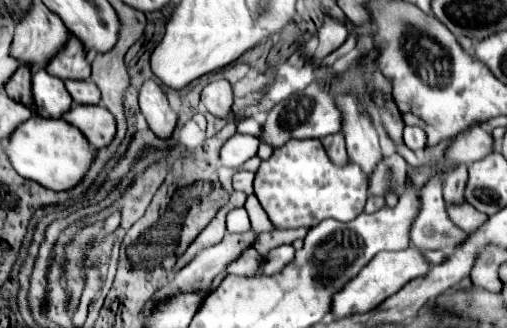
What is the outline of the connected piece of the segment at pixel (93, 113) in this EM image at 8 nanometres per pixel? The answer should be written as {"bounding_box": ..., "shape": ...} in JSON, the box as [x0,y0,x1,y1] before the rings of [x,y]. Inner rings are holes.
{"bounding_box":[63,104,117,150],"shape":[[[77,104],[71,108],[71,112],[67,112],[63,116],[63,120],[77,126],[87,136],[87,140],[91,142],[91,146],[95,150],[109,146],[115,138],[115,132],[117,132],[113,114],[99,104],[97,106]]]}

